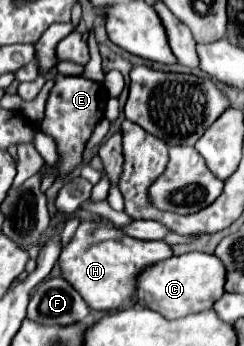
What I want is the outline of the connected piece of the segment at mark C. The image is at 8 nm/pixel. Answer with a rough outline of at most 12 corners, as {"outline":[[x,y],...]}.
{"outline":[[213,254],[143,268],[135,302],[175,320],[225,294]]}

